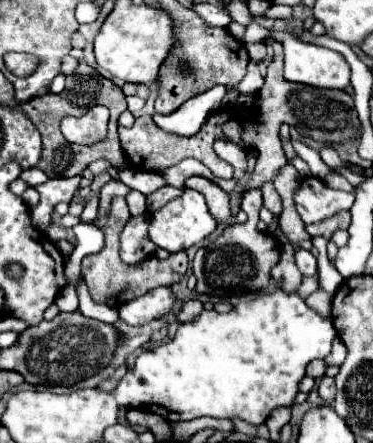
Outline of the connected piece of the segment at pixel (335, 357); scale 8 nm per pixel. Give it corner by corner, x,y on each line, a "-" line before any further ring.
334,340
332,352
330,352
328,358
324,358
324,362
326,362
328,366
340,366
340,364
344,362
344,358
346,358
346,346
344,346
340,340

